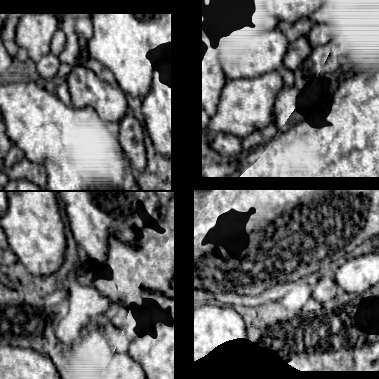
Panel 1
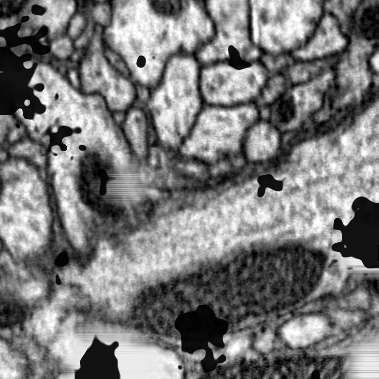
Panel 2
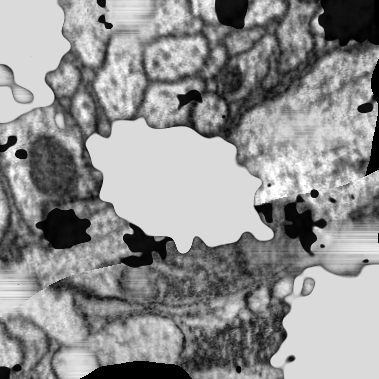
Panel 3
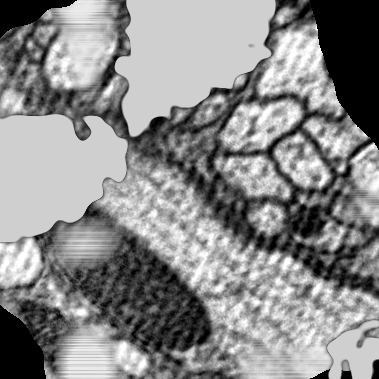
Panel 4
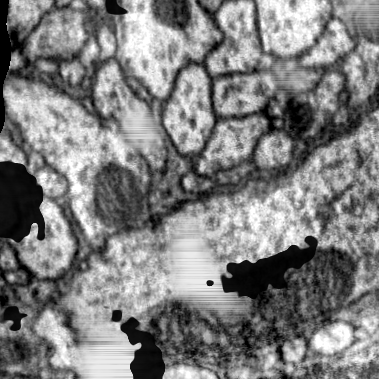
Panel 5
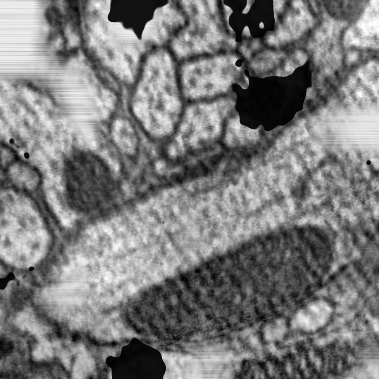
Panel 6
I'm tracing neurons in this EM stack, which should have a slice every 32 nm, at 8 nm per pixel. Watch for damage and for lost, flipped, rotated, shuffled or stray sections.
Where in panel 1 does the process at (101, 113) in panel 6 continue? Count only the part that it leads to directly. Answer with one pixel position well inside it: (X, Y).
(109, 102)

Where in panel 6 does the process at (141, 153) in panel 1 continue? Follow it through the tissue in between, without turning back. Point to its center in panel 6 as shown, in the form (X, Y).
(122, 132)

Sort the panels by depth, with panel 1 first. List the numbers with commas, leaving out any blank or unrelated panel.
1, 2, 3, 4, 5, 6

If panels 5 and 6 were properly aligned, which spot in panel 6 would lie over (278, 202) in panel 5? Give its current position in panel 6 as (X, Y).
(252, 182)

